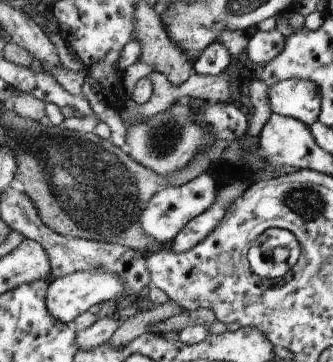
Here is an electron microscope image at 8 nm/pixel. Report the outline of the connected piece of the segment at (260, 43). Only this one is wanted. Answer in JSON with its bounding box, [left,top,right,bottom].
[246,29,284,64]

